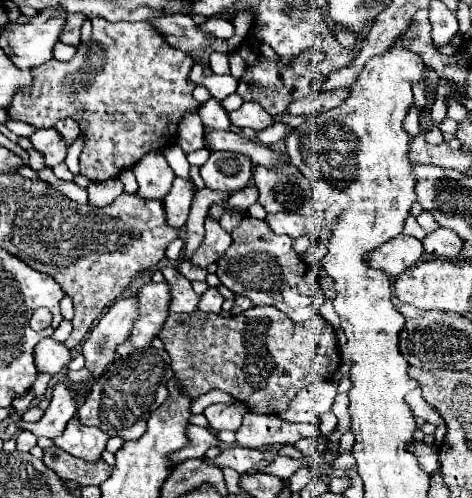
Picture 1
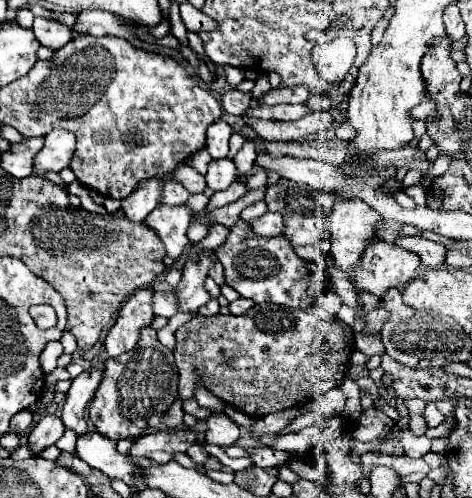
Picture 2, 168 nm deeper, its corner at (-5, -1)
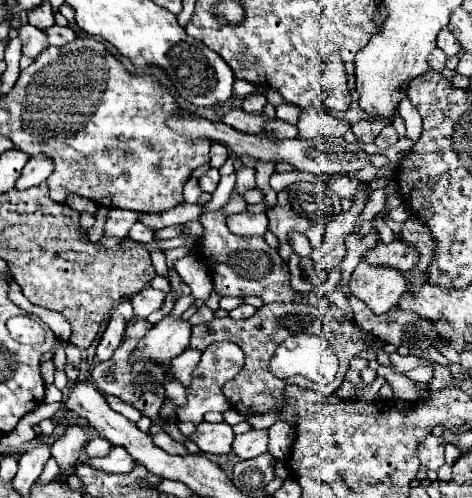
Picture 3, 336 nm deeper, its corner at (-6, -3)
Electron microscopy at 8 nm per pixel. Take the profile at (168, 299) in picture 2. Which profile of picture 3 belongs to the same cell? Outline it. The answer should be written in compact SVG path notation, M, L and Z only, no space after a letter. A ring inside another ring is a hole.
M146 287L146 289L142 289L140 293L136 293L136 295L132 297L134 311L136 311L140 317L144 317L144 319L146 319L150 313L158 311L158 309L162 307L162 303L164 303L164 293L158 291L158 289L154 289L154 287Z

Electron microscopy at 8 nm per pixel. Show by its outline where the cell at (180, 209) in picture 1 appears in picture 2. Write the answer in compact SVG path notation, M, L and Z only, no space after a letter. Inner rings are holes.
M159 205L155 207L149 217L145 217L145 225L157 233L157 237L163 241L167 255L173 261L179 261L183 255L189 239L187 239L187 227L191 221L191 211L185 205L179 207L167 207Z

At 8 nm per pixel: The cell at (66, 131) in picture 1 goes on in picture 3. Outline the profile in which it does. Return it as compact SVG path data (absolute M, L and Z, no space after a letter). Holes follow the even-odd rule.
M44 153L34 155L26 163L26 167L22 169L22 177L18 179L16 189L28 189L32 185L40 185L46 181L46 177L50 177L52 171L54 171L54 159L52 157L46 157Z

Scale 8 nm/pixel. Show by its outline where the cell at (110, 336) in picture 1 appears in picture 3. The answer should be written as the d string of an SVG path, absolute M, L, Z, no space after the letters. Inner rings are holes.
M66 425L64 435L52 443L52 457L58 461L62 473L58 479L66 481L66 475L76 467L80 455L84 453L84 447L88 443L88 435L84 427L80 425Z

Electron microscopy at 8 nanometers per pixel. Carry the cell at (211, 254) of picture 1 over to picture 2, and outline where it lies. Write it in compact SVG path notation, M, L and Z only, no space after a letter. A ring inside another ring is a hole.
M203 250L199 253L199 263L185 263L183 277L175 285L175 295L177 295L177 309L183 313L197 313L201 305L205 305L211 297L205 291L204 281L213 265L212 257L215 253L212 250Z

